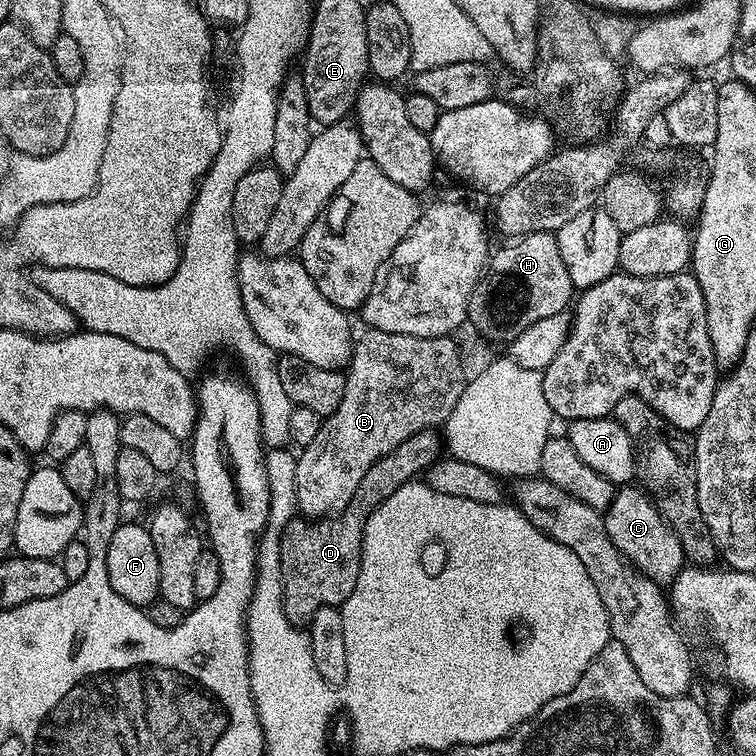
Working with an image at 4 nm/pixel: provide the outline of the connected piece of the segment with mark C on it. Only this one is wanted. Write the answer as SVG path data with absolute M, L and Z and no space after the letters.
M624 486L617 491L610 506L603 509L602 515L606 534L610 534L610 542L618 546L618 550L628 559L629 564L633 564L653 583L661 586L671 585L673 578L685 567L686 557L682 542L678 542L678 534L674 534L672 527L657 510L655 500L639 486Z

